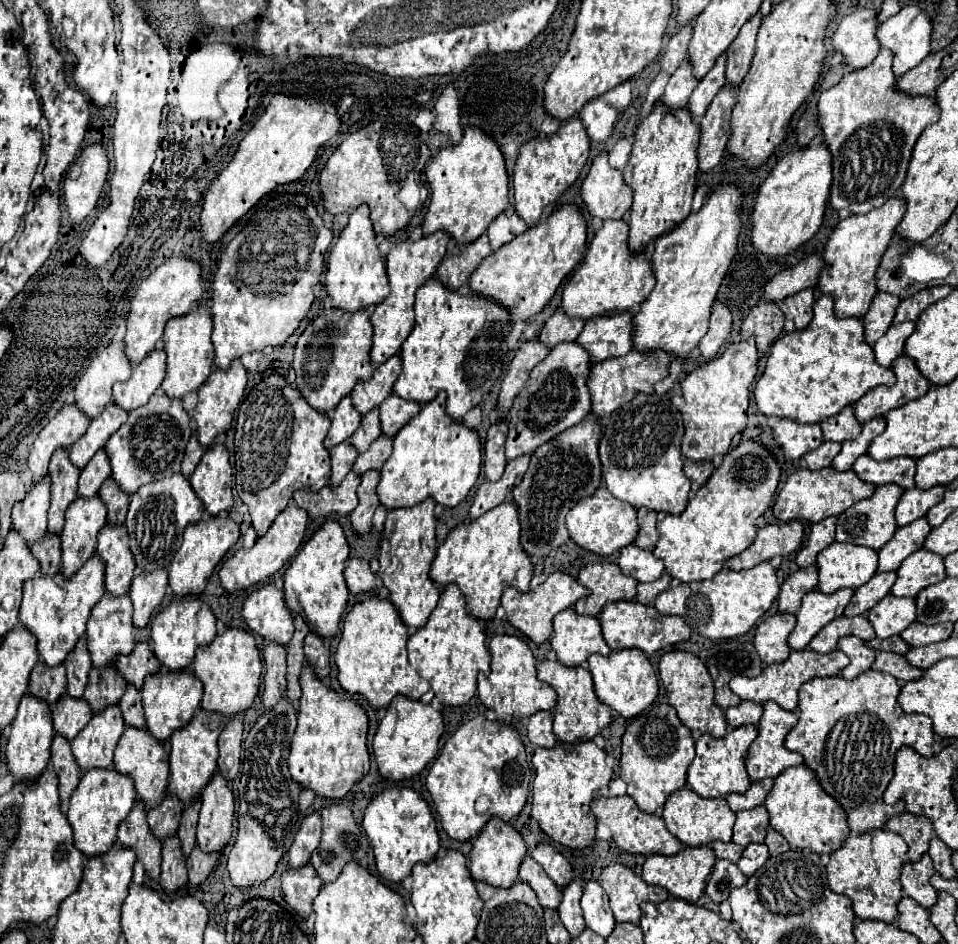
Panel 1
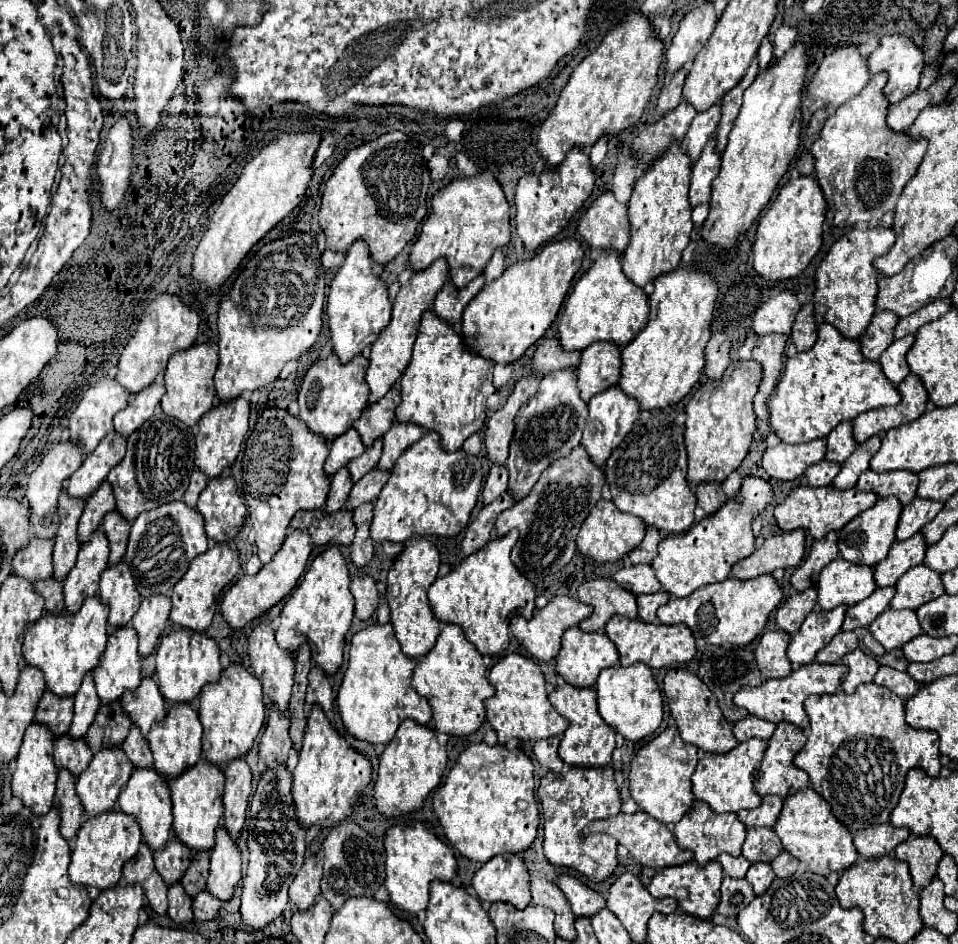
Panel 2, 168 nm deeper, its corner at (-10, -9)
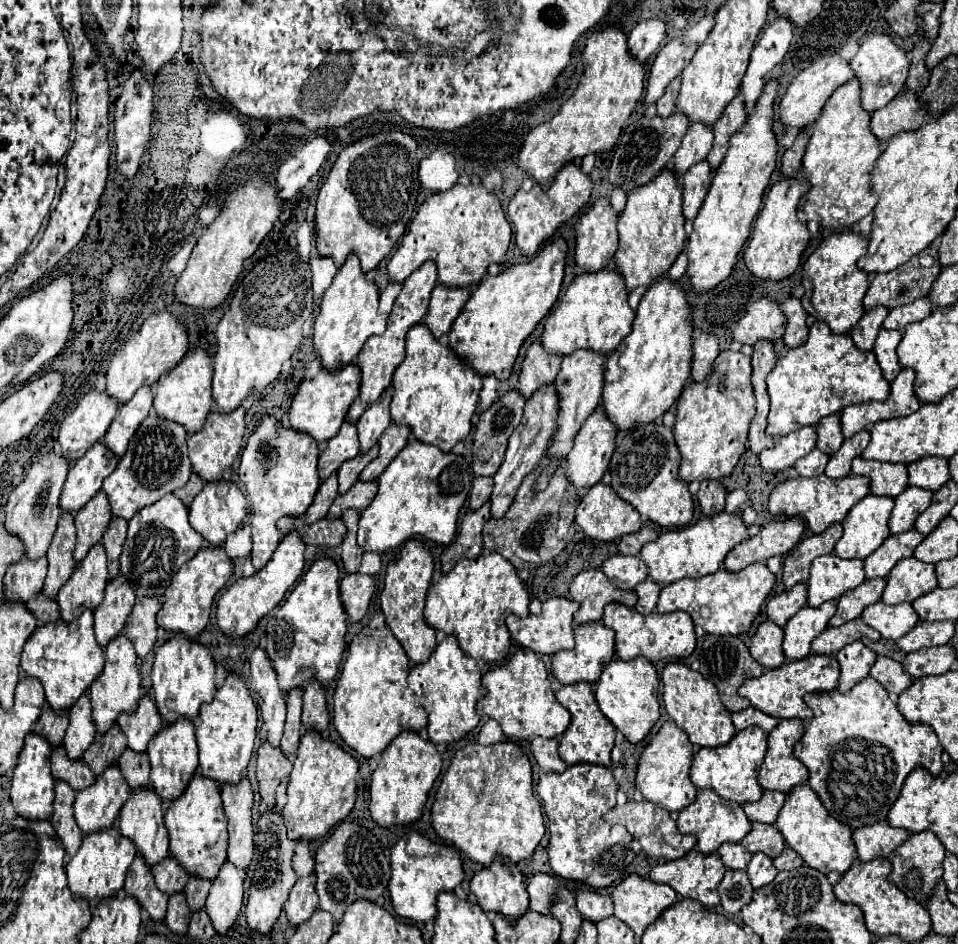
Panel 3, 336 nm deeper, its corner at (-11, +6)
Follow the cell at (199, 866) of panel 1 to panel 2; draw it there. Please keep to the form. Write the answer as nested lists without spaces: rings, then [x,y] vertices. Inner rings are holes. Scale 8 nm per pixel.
[[[207,890],[201,892],[195,900],[193,900],[193,914],[195,914],[195,922],[207,922],[207,920],[213,920],[219,912],[221,904],[219,900],[215,900]]]

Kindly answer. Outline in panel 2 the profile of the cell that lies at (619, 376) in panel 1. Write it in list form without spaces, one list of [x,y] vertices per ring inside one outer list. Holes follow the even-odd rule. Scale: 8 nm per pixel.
[[[611,386],[611,388],[607,388],[607,392],[601,392],[599,396],[593,396],[589,400],[589,416],[587,416],[587,424],[583,430],[581,446],[585,448],[585,452],[589,454],[589,458],[595,466],[599,466],[599,468],[605,466],[605,462],[609,460],[613,450],[631,432],[637,416],[639,416],[639,406],[629,396],[623,396],[623,392],[619,392],[617,386]]]

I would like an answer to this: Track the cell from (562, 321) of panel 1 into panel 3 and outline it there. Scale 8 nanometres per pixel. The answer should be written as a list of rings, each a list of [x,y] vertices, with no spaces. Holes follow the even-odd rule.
[[[534,341],[528,347],[528,353],[520,371],[520,387],[518,391],[524,397],[530,397],[542,383],[550,383],[556,379],[564,357],[556,357],[556,353],[548,353],[540,341]]]

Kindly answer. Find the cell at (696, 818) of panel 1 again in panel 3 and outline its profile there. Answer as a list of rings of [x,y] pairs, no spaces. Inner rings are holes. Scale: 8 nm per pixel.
[[[708,789],[698,791],[696,801],[680,811],[676,823],[678,823],[680,833],[696,835],[698,851],[706,853],[706,855],[718,851],[718,847],[726,841],[730,841],[730,843],[742,841],[744,835],[750,831],[750,821],[746,821],[746,813],[742,811],[742,807],[738,803],[732,803],[732,801],[718,797],[714,791],[708,791]]]

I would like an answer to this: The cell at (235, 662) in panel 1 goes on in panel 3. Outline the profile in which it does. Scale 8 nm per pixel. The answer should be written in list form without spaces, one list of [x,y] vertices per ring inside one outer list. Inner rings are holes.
[[[228,675],[224,685],[216,691],[212,703],[204,703],[200,707],[194,725],[200,751],[200,773],[220,783],[238,783],[250,761],[258,725],[256,701],[252,699],[244,679],[238,675]]]

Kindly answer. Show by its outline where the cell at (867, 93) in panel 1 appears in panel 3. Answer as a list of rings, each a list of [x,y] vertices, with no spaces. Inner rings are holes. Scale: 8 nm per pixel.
[[[856,77],[832,93],[812,125],[812,135],[802,159],[806,167],[804,177],[812,183],[812,189],[804,195],[804,203],[800,203],[800,221],[818,221],[822,227],[848,229],[876,207],[870,173],[882,153],[882,143],[872,135],[870,119],[872,113],[860,109],[860,81],[856,81]],[[834,207],[842,207],[844,215],[834,215]]]

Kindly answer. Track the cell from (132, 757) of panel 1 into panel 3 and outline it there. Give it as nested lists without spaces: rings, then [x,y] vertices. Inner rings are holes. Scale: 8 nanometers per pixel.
[[[150,785],[148,789],[140,789],[140,793],[130,793],[124,809],[120,809],[118,827],[122,835],[136,843],[138,853],[144,855],[148,865],[154,865],[168,855],[162,799]]]

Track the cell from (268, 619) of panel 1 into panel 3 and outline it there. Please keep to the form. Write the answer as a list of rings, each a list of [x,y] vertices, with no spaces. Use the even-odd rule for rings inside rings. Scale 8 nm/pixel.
[[[256,647],[250,655],[250,677],[250,689],[258,699],[258,707],[264,719],[266,739],[272,745],[280,745],[286,721],[286,695],[280,689],[276,669],[272,669],[272,661],[262,647]]]

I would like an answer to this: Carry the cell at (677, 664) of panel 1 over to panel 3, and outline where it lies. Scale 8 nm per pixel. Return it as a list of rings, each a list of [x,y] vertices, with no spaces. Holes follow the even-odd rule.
[[[672,661],[662,671],[662,683],[664,683],[664,707],[666,713],[674,719],[674,723],[688,733],[688,739],[694,745],[700,747],[720,747],[728,743],[736,729],[732,725],[728,709],[722,705],[718,697],[718,689],[706,681],[700,673],[692,671],[688,665]]]

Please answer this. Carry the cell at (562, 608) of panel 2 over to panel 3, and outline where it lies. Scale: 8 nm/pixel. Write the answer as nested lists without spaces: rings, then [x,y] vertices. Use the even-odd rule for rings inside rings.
[[[550,597],[548,601],[542,603],[542,613],[532,615],[526,619],[520,619],[516,615],[510,615],[506,619],[506,627],[510,629],[512,637],[522,645],[528,647],[540,655],[554,655],[562,649],[572,649],[574,647],[574,631],[572,631],[572,617],[580,607],[576,601],[568,597]]]

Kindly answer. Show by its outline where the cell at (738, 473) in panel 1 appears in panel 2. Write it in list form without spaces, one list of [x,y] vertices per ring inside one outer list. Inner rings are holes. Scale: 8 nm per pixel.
[[[745,478],[737,498],[727,500],[727,504],[715,516],[703,518],[685,534],[667,536],[659,544],[659,554],[651,562],[651,568],[655,568],[655,576],[665,588],[665,592],[683,598],[697,590],[699,586],[723,582],[737,560],[743,560],[753,554],[755,536],[751,532],[751,520],[759,510],[763,510],[771,502],[771,498],[773,498],[771,486],[765,480]]]

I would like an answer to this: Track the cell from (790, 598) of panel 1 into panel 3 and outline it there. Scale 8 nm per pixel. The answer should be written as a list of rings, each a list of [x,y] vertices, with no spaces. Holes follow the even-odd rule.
[[[796,583],[792,589],[784,591],[782,595],[772,597],[766,605],[766,613],[776,625],[784,627],[788,619],[806,605],[806,601],[808,601],[806,583]]]

